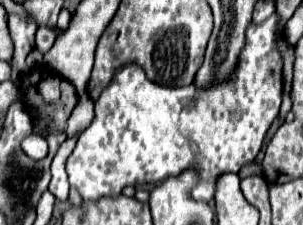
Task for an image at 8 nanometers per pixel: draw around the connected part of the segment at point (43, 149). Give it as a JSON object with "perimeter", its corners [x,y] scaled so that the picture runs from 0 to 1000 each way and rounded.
{"perimeter":[[[116,596],[89,604],[89,613],[69,631],[69,667],[76,667],[76,684],[89,684],[102,711],[142,711],[142,702],[155,693],[155,676],[162,676],[149,613],[116,604]]]}

